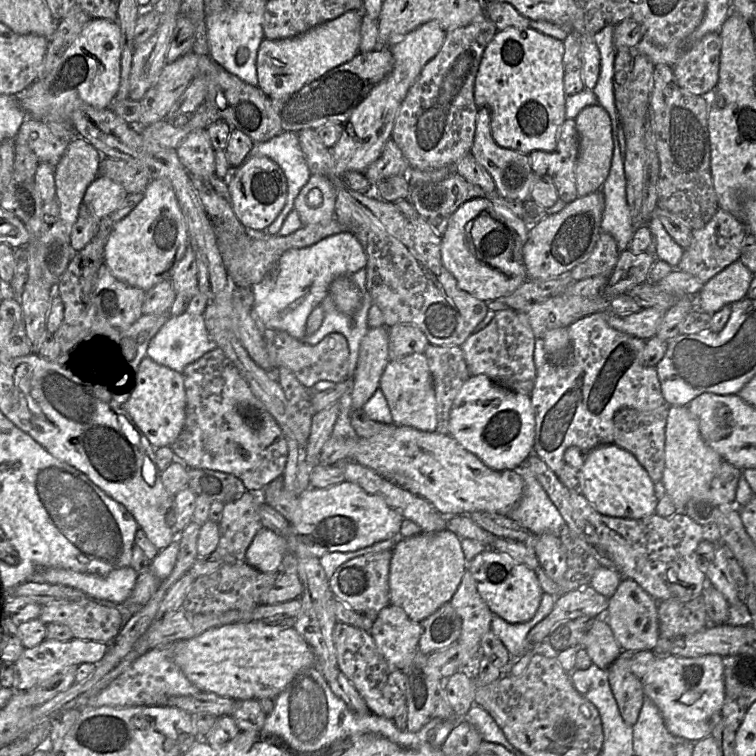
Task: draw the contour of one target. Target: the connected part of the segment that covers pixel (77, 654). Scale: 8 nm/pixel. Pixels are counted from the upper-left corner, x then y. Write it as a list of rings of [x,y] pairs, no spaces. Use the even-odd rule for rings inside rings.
[[[72,638],[68,641],[45,639],[39,645],[25,648],[15,662],[17,674],[13,689],[15,691],[26,691],[40,683],[50,679],[71,665],[82,663],[98,664],[106,655],[109,644],[92,640],[81,640]]]

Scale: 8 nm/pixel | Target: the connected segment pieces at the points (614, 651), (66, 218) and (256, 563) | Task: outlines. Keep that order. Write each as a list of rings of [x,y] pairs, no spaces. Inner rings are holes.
[[[597,618],[585,635],[582,648],[592,663],[601,669],[607,669],[622,652],[610,626],[604,620]]]
[[[77,135],[69,143],[58,165],[55,167],[56,199],[59,203],[61,219],[69,231],[69,235],[71,227],[79,217],[80,207],[83,203],[83,197],[87,187],[99,176],[99,168],[102,158],[100,152],[92,144]]]
[[[263,527],[248,547],[245,563],[263,573],[281,572],[282,561],[288,551],[288,543],[283,537]]]

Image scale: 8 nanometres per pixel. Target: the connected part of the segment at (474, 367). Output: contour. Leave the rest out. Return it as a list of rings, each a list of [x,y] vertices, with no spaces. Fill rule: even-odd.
[[[501,309],[494,312],[493,318],[485,327],[472,332],[460,347],[470,376],[484,374],[495,383],[509,390],[530,396],[536,377],[536,367],[533,359],[535,339],[528,318],[523,312]]]

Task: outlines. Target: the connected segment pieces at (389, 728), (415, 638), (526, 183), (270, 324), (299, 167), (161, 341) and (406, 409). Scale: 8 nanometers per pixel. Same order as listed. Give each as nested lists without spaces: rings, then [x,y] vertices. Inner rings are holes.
[[[316,666],[300,671],[285,689],[272,699],[273,710],[266,716],[262,731],[272,735],[303,753],[313,753],[348,736],[372,733],[383,736],[407,749],[421,747],[440,748],[451,731],[456,727],[454,721],[445,721],[428,733],[405,733],[397,729],[393,719],[369,713],[358,715],[352,712],[345,702],[337,697]]]
[[[388,605],[374,616],[369,633],[387,663],[404,670],[418,650],[422,624],[411,620],[401,607]]]
[[[481,107],[478,109],[476,128],[470,153],[476,161],[491,175],[496,191],[503,197],[525,202],[530,198],[533,171],[528,155],[500,147],[492,138],[490,129],[490,111]]]
[[[343,231],[328,236],[319,242],[304,248],[294,248],[285,251],[276,262],[272,271],[266,275],[260,282],[253,285],[251,293],[253,298],[252,311],[261,327],[265,330],[280,330],[287,332],[293,338],[302,342],[315,345],[330,333],[336,333],[335,330],[347,330],[355,326],[350,326],[352,318],[342,317],[339,319],[338,309],[335,304],[329,301],[328,290],[331,282],[338,276],[351,276],[360,269],[366,267],[367,255],[359,240],[350,231]],[[317,306],[321,306],[324,311],[324,318],[320,327],[315,331],[317,335],[306,334],[306,321],[310,313]]]
[[[282,131],[265,142],[254,143],[248,158],[264,156],[274,161],[283,171],[287,181],[287,198],[277,218],[264,230],[245,228],[250,238],[267,238],[276,235],[287,215],[294,209],[294,201],[308,182],[309,171],[305,155],[300,147],[297,132]]]
[[[184,312],[181,315],[168,318],[151,339],[146,356],[157,364],[182,373],[188,364],[200,359],[213,348],[215,346],[206,330],[203,315],[193,315]]]
[[[413,353],[396,360],[390,360],[380,377],[378,388],[385,396],[392,423],[420,431],[435,431],[437,424],[435,393],[424,354]]]

